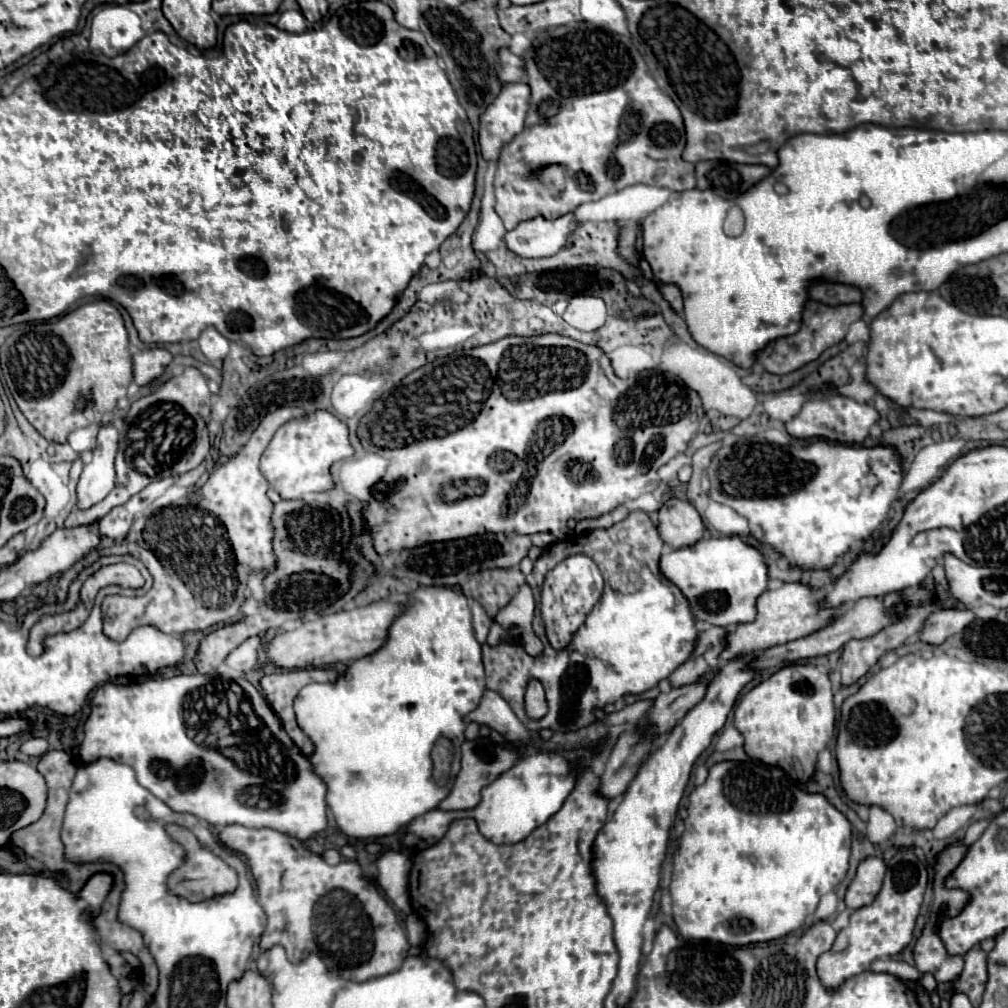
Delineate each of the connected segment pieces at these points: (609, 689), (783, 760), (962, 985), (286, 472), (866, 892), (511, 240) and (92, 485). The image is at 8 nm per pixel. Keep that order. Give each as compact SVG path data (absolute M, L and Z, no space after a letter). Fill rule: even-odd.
M631 511L631 515L627 519L615 523L609 529L593 529L583 535L567 537L567 539L557 541L557 543L543 549L541 557L535 561L533 571L525 577L525 583L531 585L533 595L535 595L535 605L537 605L535 633L545 645L543 653L537 657L531 657L523 649L523 645L519 645L513 639L501 641L495 647L483 645L483 665L485 665L485 673L487 673L487 687L491 691L499 693L509 703L513 713L519 717L519 721L529 731L539 731L539 729L577 731L577 729L583 729L595 721L595 715L593 715L595 709L603 709L607 703L615 703L623 695L643 693L647 689L653 689L661 679L667 679L681 663L685 663L685 657L689 657L689 653L693 653L693 645L697 639L695 621L689 613L689 605L687 605L685 597L681 595L681 591L675 587L675 595L673 595L671 585L663 579L663 575L659 571L657 563L661 557L661 549L663 549L663 541L657 533L655 523L649 519L649 515L645 511ZM575 553L589 555L597 563L597 567L601 569L601 573L605 577L605 591L601 595L601 601L595 605L595 611L589 613L589 617L585 619L581 629L577 629L577 633L573 635L571 643L565 649L553 649L545 637L543 621L541 621L541 613L539 613L541 585L543 585L547 571L551 571L567 555L575 555ZM531 677L539 679L543 683L545 697L549 703L547 715L539 721L529 719L525 715L523 695L525 695L525 689L527 689L527 683Z
M791 663L747 691L735 709L735 727L745 739L745 753L767 765L781 767L791 779L807 783L815 771L817 755L835 731L833 689L825 671Z
M971 949L965 955L965 969L961 977L953 983L955 991L967 993L973 1007L979 1007L985 983L987 983L987 953L983 949Z
M315 411L301 421L289 421L275 433L260 460L260 469L283 499L297 499L303 493L329 491L333 487L329 467L353 455L347 439L347 427L329 411Z
M881 857L863 859L857 867L855 879L851 881L851 885L847 889L847 895L845 895L847 907L859 909L859 907L869 905L881 891L885 871L887 871L887 865Z
M565 215L553 221L535 217L533 221L523 221L517 229L505 235L507 247L521 257L551 257L561 249L569 247L573 231L573 215Z
M113 425L101 427L97 447L93 449L93 461L83 467L77 485L77 507L89 509L105 499L115 487L115 453L117 453L117 429Z

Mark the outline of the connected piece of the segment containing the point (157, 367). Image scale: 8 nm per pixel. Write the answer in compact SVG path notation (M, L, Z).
M155 347L145 349L139 355L133 355L133 369L135 369L135 383L149 385L151 381L159 379L165 373L165 367L171 363L173 355L167 349Z

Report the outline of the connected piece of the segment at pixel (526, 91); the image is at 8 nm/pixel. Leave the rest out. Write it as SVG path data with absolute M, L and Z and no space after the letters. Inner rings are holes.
M527 83L503 85L497 101L493 101L481 117L479 145L483 159L495 161L501 147L521 133L529 109L529 97L531 89Z

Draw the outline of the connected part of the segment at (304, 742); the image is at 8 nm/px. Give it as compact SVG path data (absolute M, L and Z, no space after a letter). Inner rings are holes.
M295 669L295 671L281 671L281 673L271 673L261 679L261 687L265 691L265 697L273 711L281 717L281 723L289 737L295 741L295 745L305 753L313 753L313 743L309 737L299 729L295 721L295 711L293 711L293 699L297 697L299 689L313 683L313 681L335 681L337 673L329 669Z

